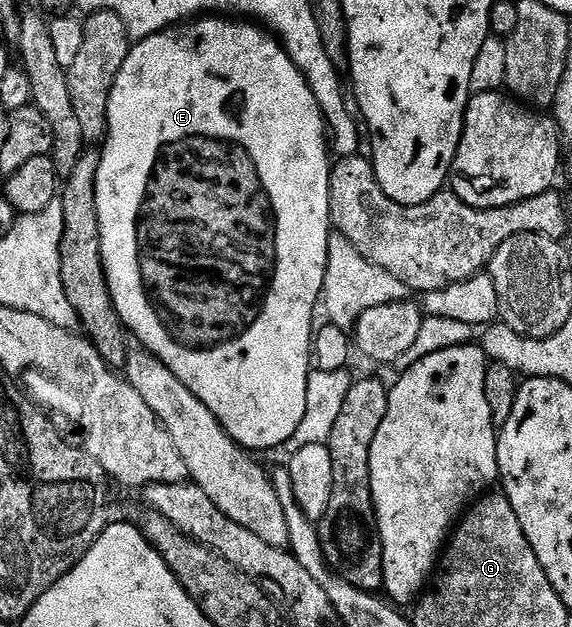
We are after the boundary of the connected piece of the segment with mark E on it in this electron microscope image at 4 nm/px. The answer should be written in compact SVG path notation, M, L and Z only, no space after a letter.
M200 16L180 25L171 26L168 30L162 30L148 38L138 39L132 45L131 54L125 60L115 81L113 92L109 96L107 137L101 146L99 167L97 168L97 216L101 220L101 256L107 273L107 283L113 296L113 304L128 331L133 335L134 341L136 338L137 341L143 342L142 349L165 364L165 367L169 368L169 371L173 372L173 375L177 376L177 379L181 380L181 383L185 384L185 387L189 388L189 391L193 392L202 404L205 404L206 408L209 408L209 412L213 412L213 416L217 416L219 423L227 429L228 436L248 452L271 450L274 446L286 447L287 441L293 436L293 432L297 432L302 418L305 417L305 392L309 384L309 374L313 369L311 344L313 327L316 325L315 305L317 307L320 305L321 295L329 278L327 246L333 233L331 209L329 208L332 165L333 158L329 153L329 127L327 121L323 119L323 113L313 96L310 84L307 83L301 71L295 67L293 60L287 54L287 49L284 48L278 37L251 20L236 20L231 16Z

